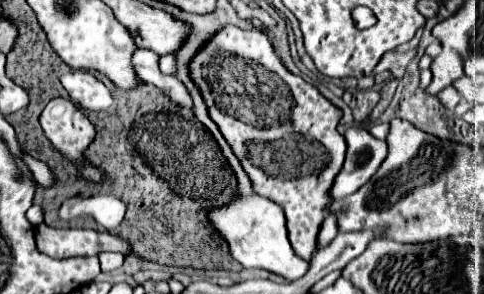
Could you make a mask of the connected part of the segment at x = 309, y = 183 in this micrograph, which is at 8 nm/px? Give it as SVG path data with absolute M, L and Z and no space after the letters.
M232 24L222 26L206 46L202 46L188 62L190 80L198 86L208 116L214 120L232 152L240 160L248 174L254 192L270 192L270 198L282 206L286 214L288 240L294 252L310 260L316 250L316 236L324 220L324 208L330 204L330 188L336 174L342 168L346 142L338 134L336 126L342 118L342 110L326 100L312 84L304 78L294 76L276 56L268 36L260 30L240 30Z

